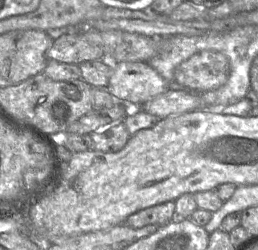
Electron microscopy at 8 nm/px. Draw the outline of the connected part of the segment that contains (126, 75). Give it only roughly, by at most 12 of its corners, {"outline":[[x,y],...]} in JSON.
{"outline":[[147,62],[113,65],[106,87],[117,101],[141,106],[169,89]]}

